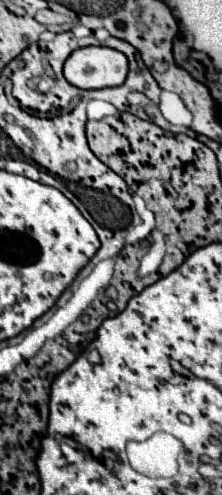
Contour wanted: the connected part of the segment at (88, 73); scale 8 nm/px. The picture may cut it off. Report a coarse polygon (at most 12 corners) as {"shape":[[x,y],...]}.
{"shape":[[81,47],[63,73],[79,89],[117,87],[129,59],[117,49]]}

